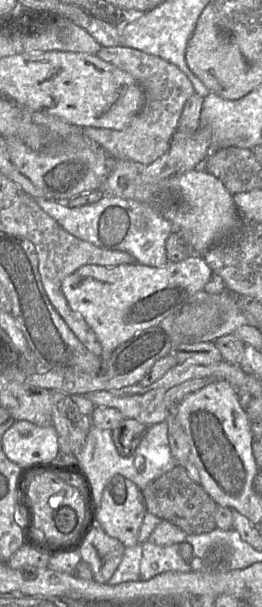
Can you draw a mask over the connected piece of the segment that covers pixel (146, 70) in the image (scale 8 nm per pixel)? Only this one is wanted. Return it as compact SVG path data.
M101 47L96 54L101 60L129 73L143 90L145 101L141 110L123 130L84 127L83 134L114 159L129 160L144 166L168 152L185 103L195 93L188 77L174 64L143 51L125 47Z

